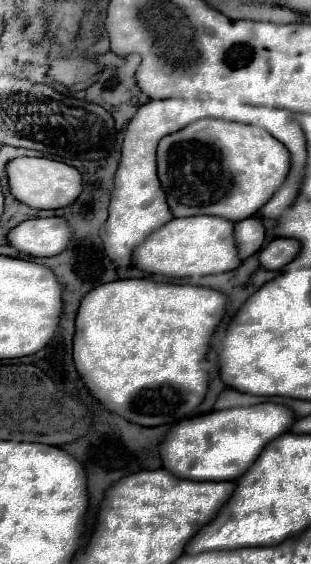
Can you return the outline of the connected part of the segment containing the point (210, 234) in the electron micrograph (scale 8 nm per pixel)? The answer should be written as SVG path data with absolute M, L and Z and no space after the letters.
M210 215L194 219L172 219L166 227L148 235L132 255L132 265L150 275L162 277L202 277L212 273L226 273L240 265L238 249L234 243L234 223Z

